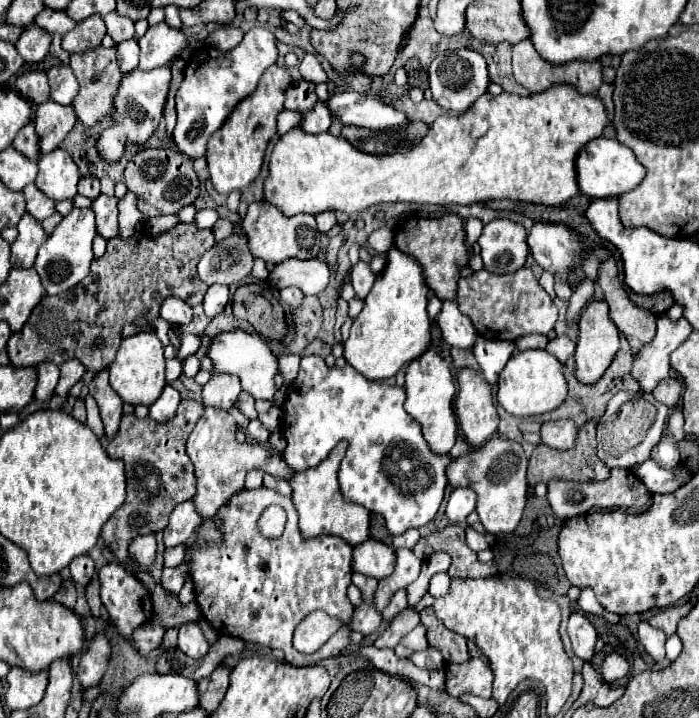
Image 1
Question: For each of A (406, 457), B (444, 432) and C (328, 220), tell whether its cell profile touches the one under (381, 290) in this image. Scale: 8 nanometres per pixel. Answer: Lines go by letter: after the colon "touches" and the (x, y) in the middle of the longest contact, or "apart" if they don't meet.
A: touches (365, 376)
B: touches (423, 353)
C: apart

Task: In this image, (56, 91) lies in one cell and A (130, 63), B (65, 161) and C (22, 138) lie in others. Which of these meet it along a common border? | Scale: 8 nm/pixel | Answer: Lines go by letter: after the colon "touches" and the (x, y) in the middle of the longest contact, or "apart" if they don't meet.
A: apart
B: apart
C: apart

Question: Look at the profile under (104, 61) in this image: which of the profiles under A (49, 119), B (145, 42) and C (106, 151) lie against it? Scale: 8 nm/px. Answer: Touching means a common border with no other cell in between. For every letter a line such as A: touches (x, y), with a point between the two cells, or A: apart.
A: touches (74, 112)
B: apart
C: touches (113, 95)

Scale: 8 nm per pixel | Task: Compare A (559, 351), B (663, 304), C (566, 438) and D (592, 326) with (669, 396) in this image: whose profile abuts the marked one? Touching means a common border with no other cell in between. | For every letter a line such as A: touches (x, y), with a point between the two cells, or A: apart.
A: apart
B: apart
C: apart
D: apart

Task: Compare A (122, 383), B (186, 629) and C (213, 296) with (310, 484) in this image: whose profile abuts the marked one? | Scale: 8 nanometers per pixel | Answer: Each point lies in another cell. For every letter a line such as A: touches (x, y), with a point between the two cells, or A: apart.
A: apart
B: apart
C: apart

